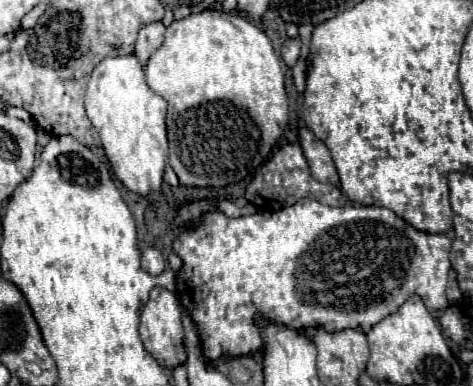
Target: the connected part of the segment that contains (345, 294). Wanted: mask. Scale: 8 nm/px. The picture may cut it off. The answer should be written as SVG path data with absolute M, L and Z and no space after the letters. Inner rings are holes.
M301 198L293 206L273 212L269 218L263 214L229 218L223 212L207 212L197 222L201 224L195 230L187 228L173 240L173 252L183 260L177 272L175 292L197 326L201 352L209 362L249 356L261 350L263 336L257 326L259 320L283 324L293 330L321 326L327 332L339 332L343 328L369 332L413 294L417 294L429 310L449 306L445 298L451 268L449 238L445 234L415 232L395 216L393 210L361 204L331 208L317 200Z

